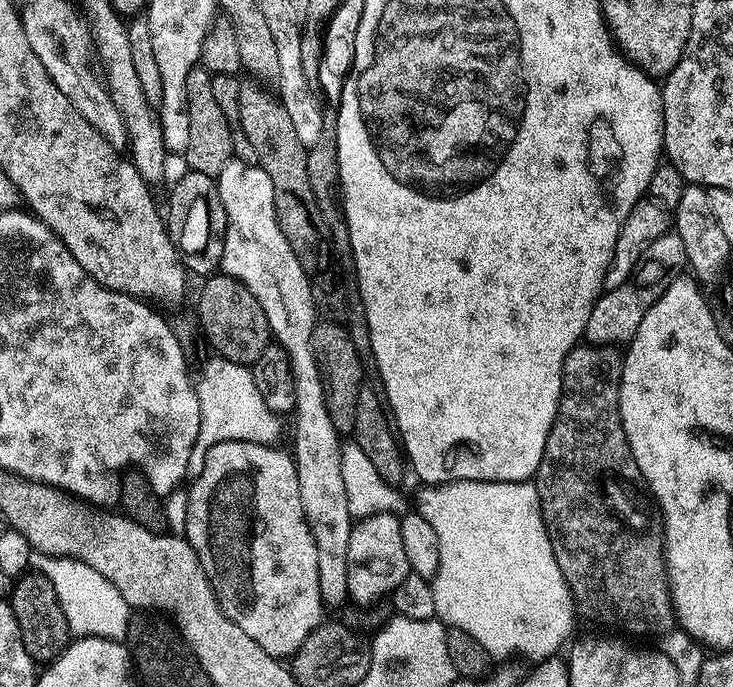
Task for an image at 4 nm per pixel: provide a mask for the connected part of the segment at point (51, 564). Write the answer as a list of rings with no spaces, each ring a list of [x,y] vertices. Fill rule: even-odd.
[[[37,551],[32,553],[31,567],[54,582],[58,602],[62,602],[62,614],[66,614],[68,630],[73,637],[97,636],[103,640],[119,641],[127,637],[130,607],[122,594],[98,570],[70,556],[53,556]]]

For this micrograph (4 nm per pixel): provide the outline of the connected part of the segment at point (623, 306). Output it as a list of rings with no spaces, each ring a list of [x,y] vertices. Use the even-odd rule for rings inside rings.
[[[669,230],[658,238],[654,238],[654,242],[650,242],[650,246],[646,246],[646,250],[640,252],[640,257],[630,278],[626,278],[626,282],[622,282],[622,286],[601,292],[599,298],[596,299],[590,310],[590,318],[586,322],[583,339],[590,344],[627,345],[628,341],[634,338],[638,326],[642,326],[642,318],[646,318],[646,310],[650,310],[650,306],[654,306],[654,302],[658,302],[658,298],[662,298],[662,294],[666,294],[666,290],[672,283],[685,275],[687,268],[686,246],[682,246],[682,238],[678,238],[675,230]]]

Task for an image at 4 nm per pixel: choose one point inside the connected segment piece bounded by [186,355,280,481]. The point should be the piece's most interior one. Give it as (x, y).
(230, 407)

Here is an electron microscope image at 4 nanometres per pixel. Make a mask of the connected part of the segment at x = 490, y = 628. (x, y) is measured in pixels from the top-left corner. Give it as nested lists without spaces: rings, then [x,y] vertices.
[[[455,480],[452,484],[437,484],[435,486],[421,487],[421,492],[416,496],[416,504],[414,500],[415,511],[420,513],[422,518],[426,518],[426,522],[430,522],[431,528],[434,530],[434,534],[438,534],[438,574],[433,580],[430,581],[432,589],[434,590],[434,606],[436,607],[436,616],[448,628],[457,628],[458,630],[466,630],[466,634],[470,634],[470,638],[474,638],[474,642],[478,642],[478,646],[482,646],[487,650],[489,657],[496,658],[496,656],[504,656],[500,658],[508,658],[511,652],[521,652],[524,656],[529,656],[532,662],[539,662],[541,660],[547,660],[555,657],[556,652],[560,647],[565,647],[564,639],[572,632],[572,616],[574,617],[574,605],[572,602],[572,595],[570,594],[566,582],[562,578],[562,570],[558,570],[558,562],[554,558],[554,550],[550,546],[550,538],[546,534],[546,526],[542,522],[542,514],[540,513],[540,499],[538,498],[538,490],[535,483],[519,480],[518,482],[490,482],[489,480]]]

